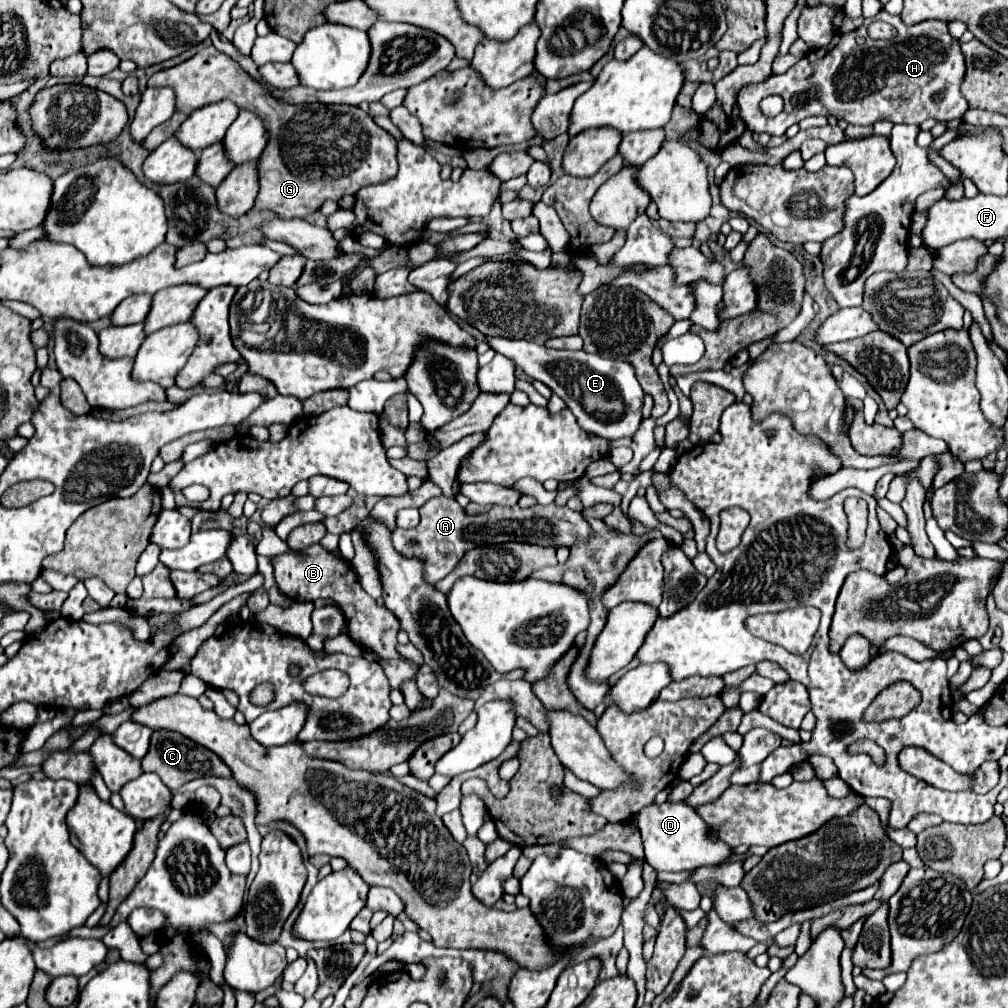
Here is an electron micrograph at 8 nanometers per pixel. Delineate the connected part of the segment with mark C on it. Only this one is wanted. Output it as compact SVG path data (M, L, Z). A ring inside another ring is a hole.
M166 729L152 731L150 749L148 749L146 757L142 759L142 769L146 773L156 773L170 791L176 791L184 783L188 783L192 779L198 779L198 777L204 777L208 773L210 775L220 775L220 777L230 777L232 775L230 769L210 749L206 749L200 743L184 737L182 733L166 731Z

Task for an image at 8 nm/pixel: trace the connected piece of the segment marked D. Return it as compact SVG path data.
M684 801L648 805L636 813L640 825L646 861L656 871L692 871L702 865L720 865L734 855L734 849L720 839L712 837L710 827L696 815L696 811Z

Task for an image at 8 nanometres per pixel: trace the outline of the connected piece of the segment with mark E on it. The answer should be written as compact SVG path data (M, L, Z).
M486 337L486 343L506 357L510 357L530 379L548 385L574 413L578 425L586 433L600 435L604 439L630 437L642 423L642 401L644 391L634 375L630 363L618 359L604 359L586 351L558 351L536 345L522 339L506 337Z

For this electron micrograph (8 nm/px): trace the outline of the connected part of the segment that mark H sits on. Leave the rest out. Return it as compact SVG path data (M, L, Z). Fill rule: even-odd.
M886 9L872 21L894 25L898 35L888 41L866 37L864 45L856 45L854 35L866 35L868 21L864 21L856 33L840 33L830 47L808 53L784 75L770 75L760 83L744 85L738 93L738 109L746 129L784 135L790 125L800 123L810 115L834 115L836 119L846 119L850 125L874 125L878 119L914 125L920 125L926 119L944 123L960 119L968 109L966 99L960 95L966 65L960 43L950 35L948 23L928 19L908 27L898 15L890 15ZM938 91L944 91L944 101L934 103L932 95ZM768 95L780 95L784 99L784 109L776 117L766 117L760 111L760 101Z

